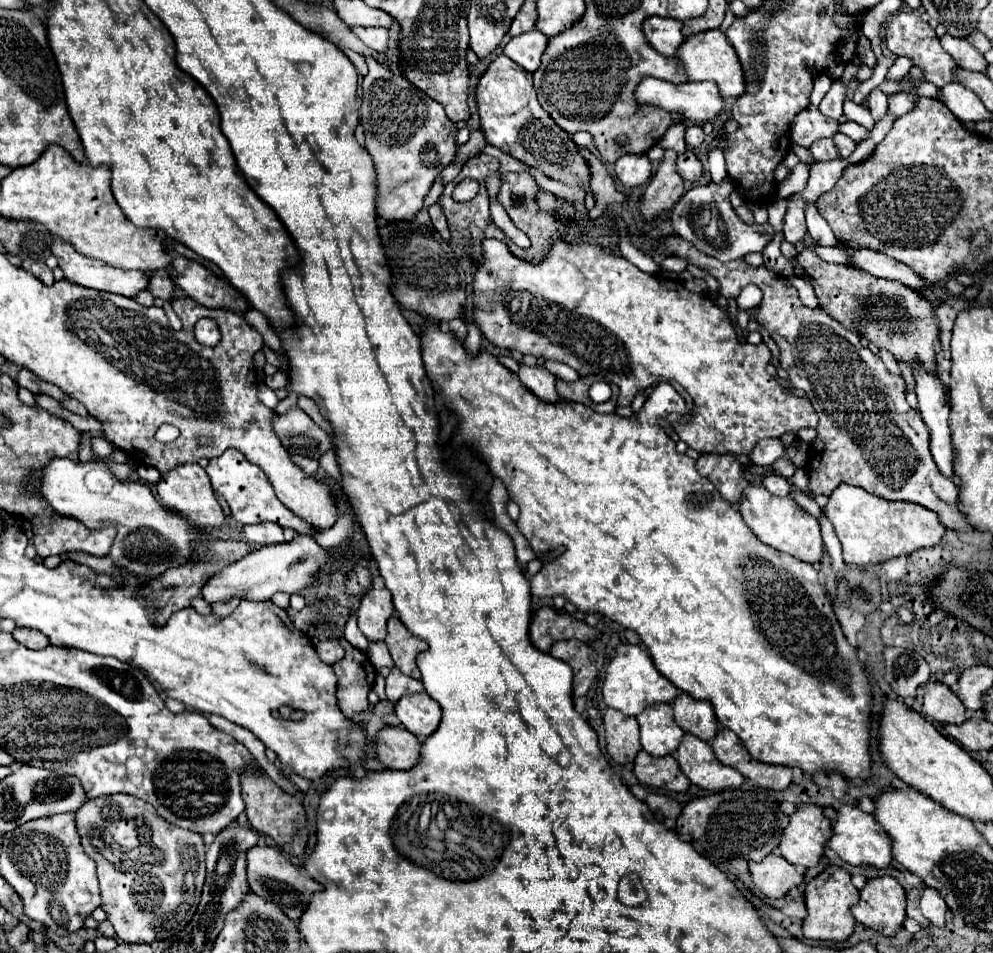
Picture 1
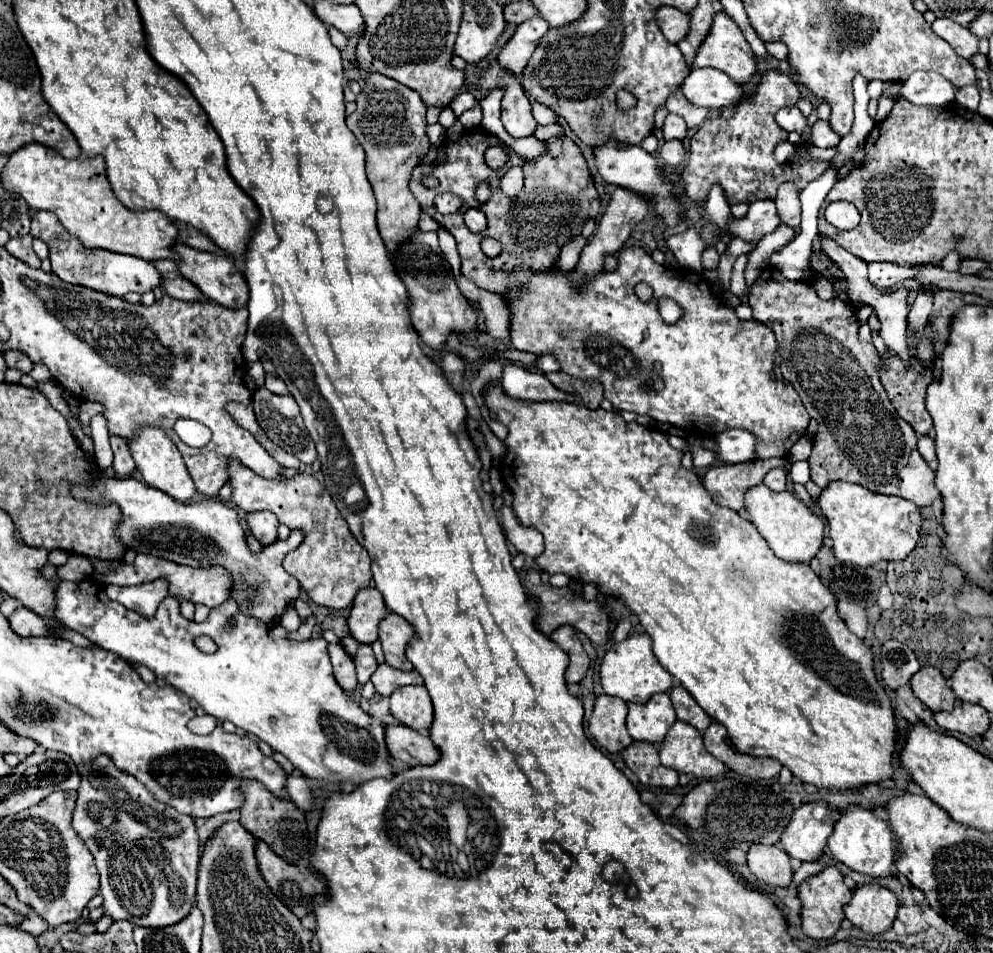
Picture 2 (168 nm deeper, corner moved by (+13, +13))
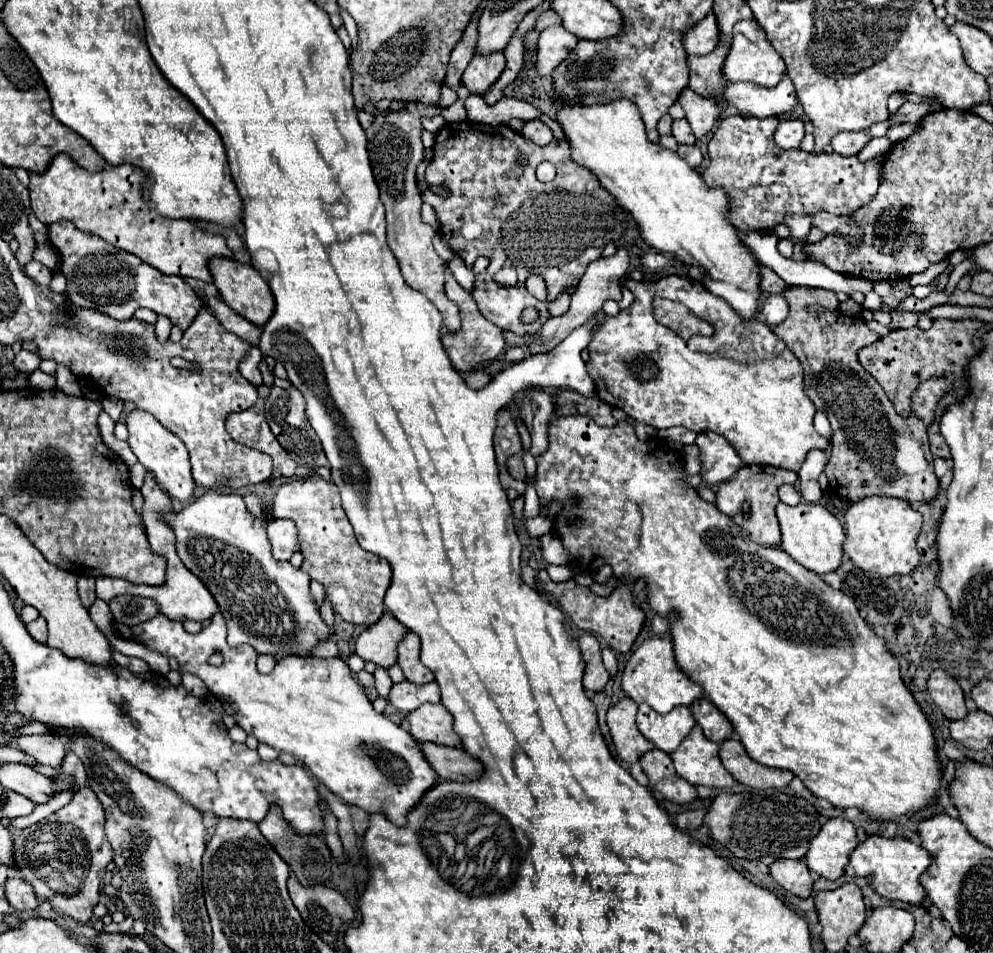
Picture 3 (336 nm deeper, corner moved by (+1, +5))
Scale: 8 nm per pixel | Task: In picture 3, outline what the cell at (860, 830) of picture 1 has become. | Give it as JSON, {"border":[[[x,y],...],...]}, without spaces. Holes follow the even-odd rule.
{"border":[[[869,835],[865,843],[859,843],[859,847],[851,855],[851,867],[855,869],[855,875],[865,877],[869,885],[883,897],[883,899],[897,899],[911,905],[923,905],[925,901],[925,889],[919,883],[919,877],[927,871],[931,865],[931,855],[921,845],[909,841],[909,839],[891,839],[891,837],[879,837]]]}

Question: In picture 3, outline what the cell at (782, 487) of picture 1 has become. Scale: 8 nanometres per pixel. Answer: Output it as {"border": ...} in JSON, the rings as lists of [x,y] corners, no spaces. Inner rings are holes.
{"border":[[[783,485],[779,489],[779,499],[785,503],[785,505],[797,505],[801,501],[799,497],[799,491],[795,489],[795,485]]]}

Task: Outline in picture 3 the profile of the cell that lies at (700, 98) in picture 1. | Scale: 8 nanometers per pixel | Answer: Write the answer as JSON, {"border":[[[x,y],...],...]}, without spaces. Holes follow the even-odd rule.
{"border":[[[789,75],[783,77],[783,81],[779,81],[775,87],[759,87],[751,82],[728,82],[727,89],[721,93],[723,101],[727,101],[729,105],[737,107],[741,113],[751,113],[753,117],[785,117],[787,113],[791,113],[797,105],[797,95],[795,95],[795,87],[793,81],[789,79]]]}

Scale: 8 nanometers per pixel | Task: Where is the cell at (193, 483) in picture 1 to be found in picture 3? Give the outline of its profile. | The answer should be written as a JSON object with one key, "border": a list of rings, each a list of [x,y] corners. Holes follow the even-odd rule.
{"border":[[[133,409],[127,419],[125,419],[129,437],[127,443],[131,447],[131,451],[137,455],[139,463],[151,471],[157,479],[157,483],[163,487],[163,491],[177,499],[177,501],[189,501],[195,493],[195,481],[191,477],[191,465],[189,465],[189,453],[185,449],[185,445],[179,441],[177,435],[173,435],[171,431],[167,431],[153,415],[149,415],[147,411],[141,409]]]}

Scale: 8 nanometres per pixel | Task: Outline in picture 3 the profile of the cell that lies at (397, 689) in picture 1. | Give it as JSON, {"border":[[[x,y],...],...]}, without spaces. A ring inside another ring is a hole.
{"border":[[[403,681],[393,685],[389,693],[389,703],[393,703],[401,713],[411,713],[423,703],[439,703],[439,701],[441,701],[441,695],[439,695],[437,681],[431,681],[425,685]]]}

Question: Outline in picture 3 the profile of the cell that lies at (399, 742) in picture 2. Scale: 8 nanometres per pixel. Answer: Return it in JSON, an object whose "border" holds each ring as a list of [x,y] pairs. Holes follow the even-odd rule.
{"border":[[[423,743],[421,745],[427,761],[437,771],[439,779],[443,781],[473,781],[481,779],[483,765],[465,753],[461,747],[443,747],[435,743]]]}

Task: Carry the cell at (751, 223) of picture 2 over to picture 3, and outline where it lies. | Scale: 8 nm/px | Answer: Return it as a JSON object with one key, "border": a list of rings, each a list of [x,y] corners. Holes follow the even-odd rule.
{"border":[[[787,215],[785,217],[785,223],[789,225],[791,229],[791,237],[793,241],[805,241],[809,231],[811,231],[811,215]]]}

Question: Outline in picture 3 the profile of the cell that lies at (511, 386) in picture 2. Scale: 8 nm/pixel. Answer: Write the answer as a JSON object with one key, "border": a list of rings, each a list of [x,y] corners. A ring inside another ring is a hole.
{"border":[[[529,391],[529,397],[521,405],[521,417],[531,433],[531,449],[529,453],[533,457],[547,451],[549,439],[547,439],[547,425],[555,411],[553,399],[543,391]]]}

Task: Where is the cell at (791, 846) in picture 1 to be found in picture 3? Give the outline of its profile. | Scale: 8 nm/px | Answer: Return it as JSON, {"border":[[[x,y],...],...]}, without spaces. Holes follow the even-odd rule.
{"border":[[[831,819],[811,841],[805,863],[809,865],[809,871],[829,881],[837,881],[845,873],[849,857],[857,845],[855,825],[847,819]]]}

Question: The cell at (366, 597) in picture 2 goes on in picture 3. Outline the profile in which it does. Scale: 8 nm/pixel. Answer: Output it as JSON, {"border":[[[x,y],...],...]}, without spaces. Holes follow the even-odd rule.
{"border":[[[385,613],[375,625],[365,629],[357,639],[357,655],[365,661],[389,669],[397,663],[397,645],[403,639],[407,629],[395,621],[393,615]]]}

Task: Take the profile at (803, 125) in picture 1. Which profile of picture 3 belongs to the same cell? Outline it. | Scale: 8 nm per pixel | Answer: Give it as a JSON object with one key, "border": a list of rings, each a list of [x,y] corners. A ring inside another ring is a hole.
{"border":[[[783,119],[777,125],[777,131],[775,131],[773,139],[775,139],[775,145],[779,149],[797,149],[803,135],[805,135],[803,121],[799,121],[799,119]]]}

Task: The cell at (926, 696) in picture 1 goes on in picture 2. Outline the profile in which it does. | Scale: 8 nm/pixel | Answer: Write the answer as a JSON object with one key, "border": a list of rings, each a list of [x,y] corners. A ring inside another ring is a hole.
{"border":[[[927,665],[911,677],[911,689],[919,701],[931,711],[951,711],[955,707],[955,693],[947,685],[939,669]]]}

